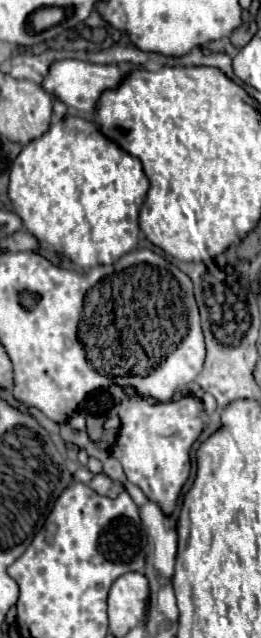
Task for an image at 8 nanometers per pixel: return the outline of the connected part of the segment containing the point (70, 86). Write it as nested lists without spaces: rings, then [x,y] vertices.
[[[59,60],[51,66],[51,70],[45,76],[41,86],[47,92],[55,94],[67,106],[77,108],[77,110],[87,112],[87,114],[93,114],[97,108],[99,96],[105,90],[117,88],[125,76],[127,76],[127,72],[121,70],[119,66],[99,66],[99,64],[91,64],[91,62],[83,62],[83,60]]]

